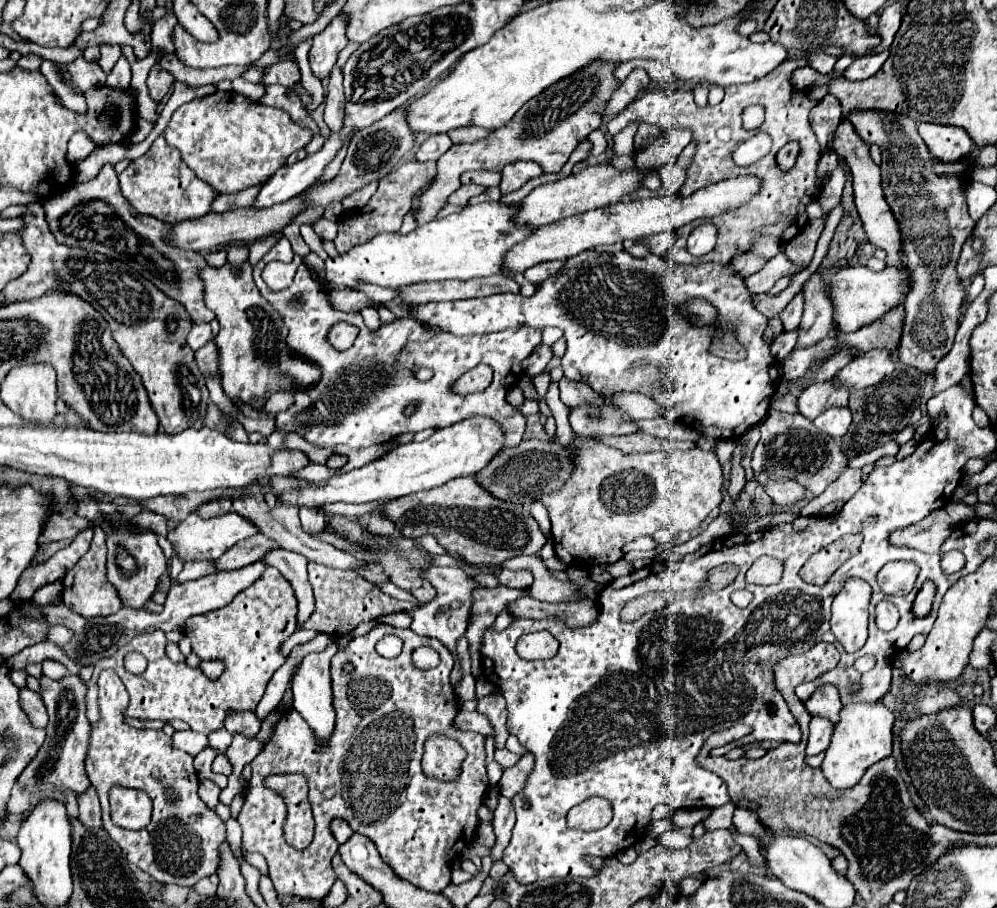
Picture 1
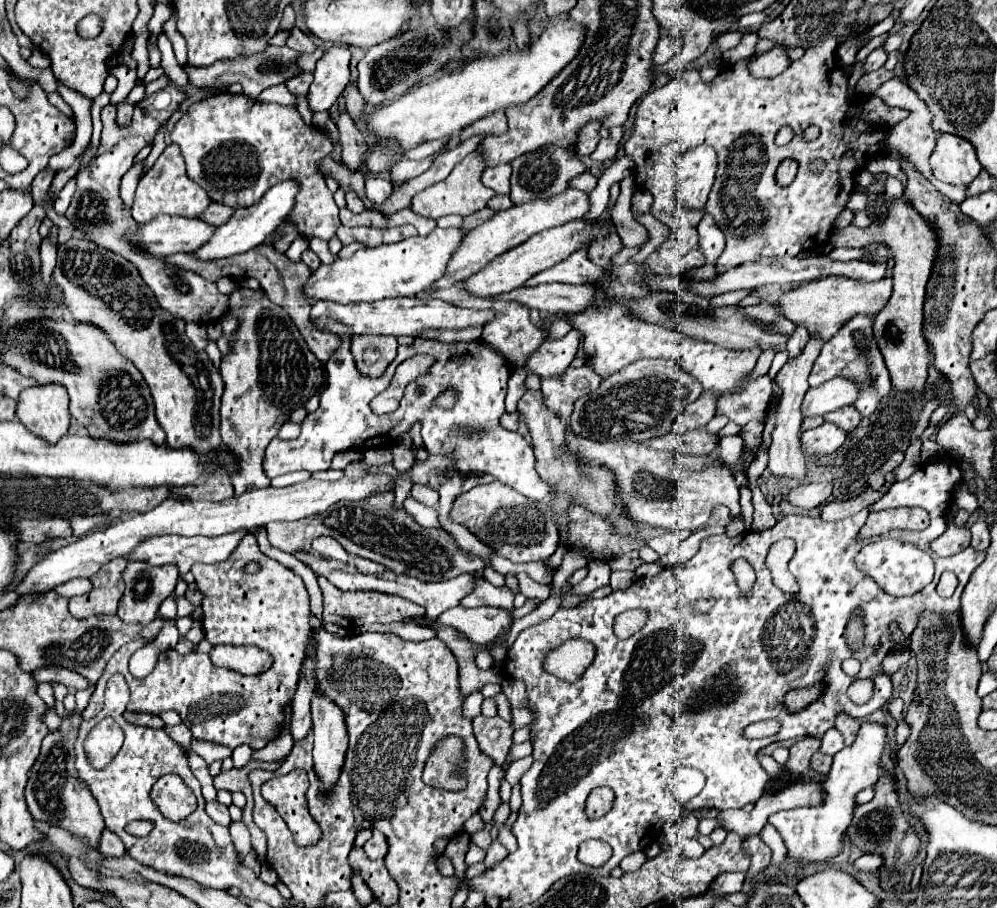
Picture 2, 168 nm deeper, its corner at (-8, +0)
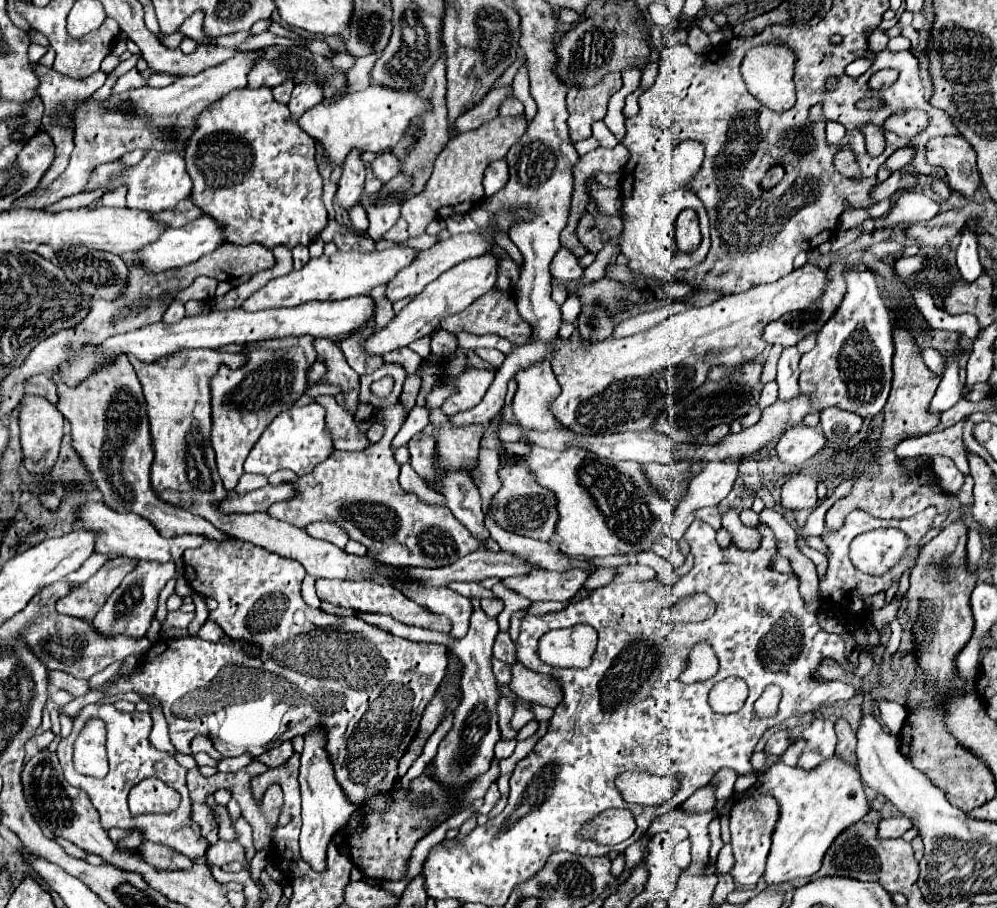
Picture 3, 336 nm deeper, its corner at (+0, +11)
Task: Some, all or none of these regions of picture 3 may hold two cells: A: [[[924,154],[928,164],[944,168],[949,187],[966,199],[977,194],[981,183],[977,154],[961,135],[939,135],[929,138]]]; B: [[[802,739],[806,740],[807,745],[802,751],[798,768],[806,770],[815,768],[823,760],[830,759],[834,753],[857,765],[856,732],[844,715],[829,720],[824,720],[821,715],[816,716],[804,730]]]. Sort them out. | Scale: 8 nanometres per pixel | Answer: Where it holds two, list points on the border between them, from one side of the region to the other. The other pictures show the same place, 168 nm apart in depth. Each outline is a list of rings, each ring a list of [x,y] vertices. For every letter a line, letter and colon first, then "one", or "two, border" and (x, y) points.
A: one
B: two, border (834, 719), (834, 732), (836, 735), (835, 752)

